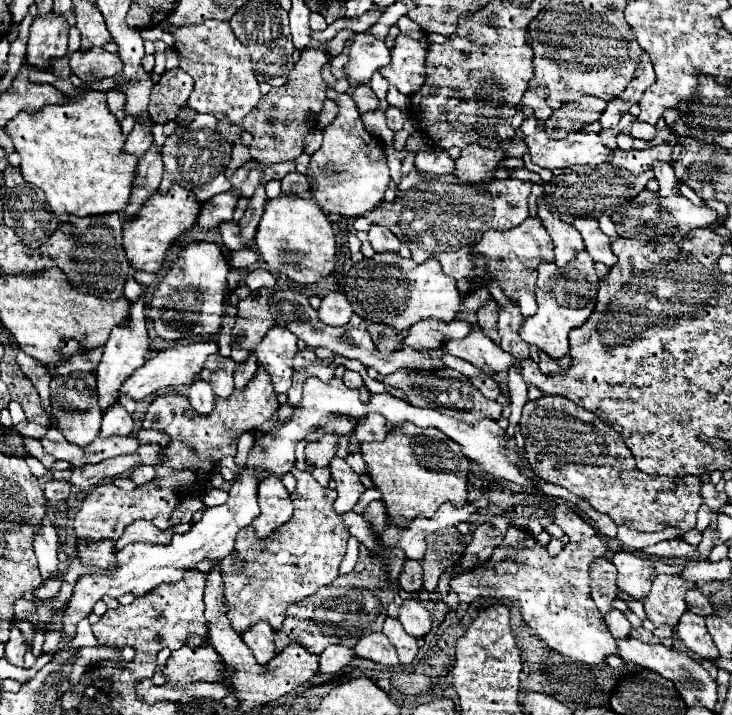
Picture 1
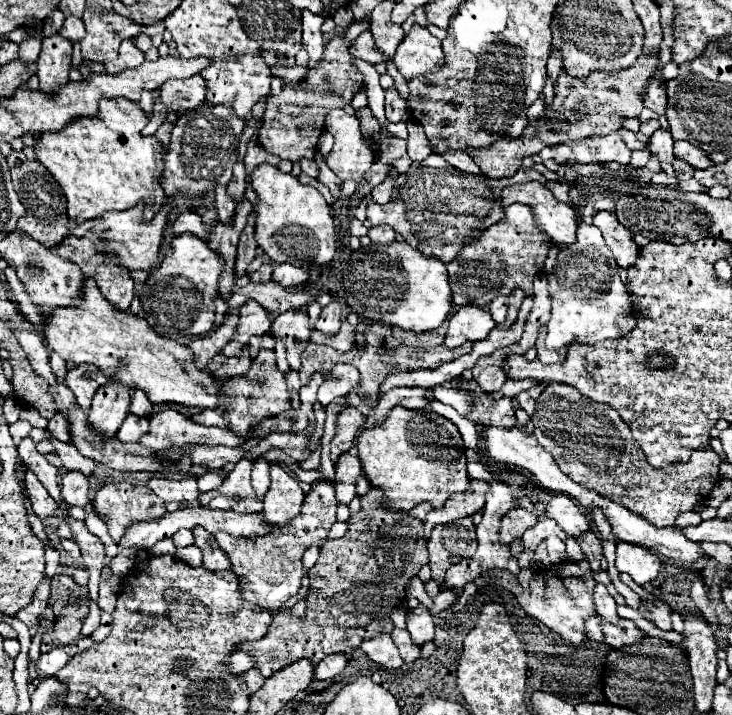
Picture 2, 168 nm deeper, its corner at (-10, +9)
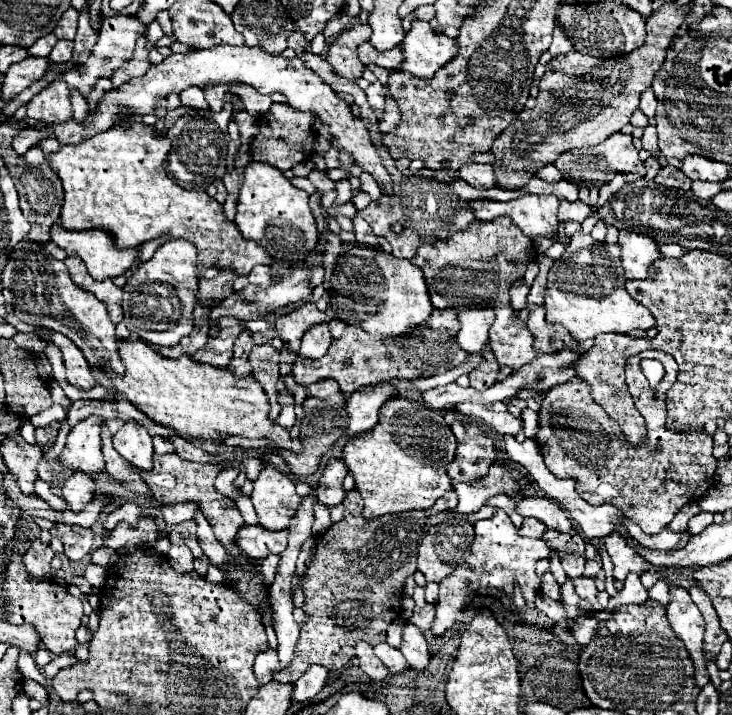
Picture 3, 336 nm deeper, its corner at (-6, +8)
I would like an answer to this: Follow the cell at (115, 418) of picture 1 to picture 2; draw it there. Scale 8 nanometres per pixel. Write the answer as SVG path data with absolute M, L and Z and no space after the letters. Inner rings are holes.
M128 413L128 417L124 419L122 427L118 429L116 437L126 441L126 443L136 443L140 439L140 435L146 433L146 431L148 431L148 417Z

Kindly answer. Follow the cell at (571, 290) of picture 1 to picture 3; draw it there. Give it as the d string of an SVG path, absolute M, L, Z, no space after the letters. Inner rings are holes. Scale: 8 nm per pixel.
M576 232L572 236L566 252L562 254L562 258L558 262L554 262L554 266L548 272L548 288L546 288L546 300L544 300L546 320L550 324L564 326L578 342L586 340L586 338L596 338L602 332L630 334L636 328L640 328L640 330L654 328L656 326L654 316L642 304L632 300L632 296L626 292L624 284L626 284L626 280L624 280L620 244L618 242L614 242L614 244L596 242L590 234Z

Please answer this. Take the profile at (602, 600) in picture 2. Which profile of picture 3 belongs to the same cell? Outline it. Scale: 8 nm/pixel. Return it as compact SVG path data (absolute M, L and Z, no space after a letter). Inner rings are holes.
M580 576L580 578L574 578L572 584L574 584L574 590L576 590L576 594L578 594L580 598L584 598L584 600L588 600L588 602L596 602L598 590L596 590L596 584L594 584L592 578L582 578L582 576Z

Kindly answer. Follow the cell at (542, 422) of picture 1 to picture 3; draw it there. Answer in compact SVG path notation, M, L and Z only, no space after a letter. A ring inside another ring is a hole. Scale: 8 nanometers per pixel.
M572 378L566 384L554 386L546 392L546 398L542 400L542 408L538 412L540 416L540 430L536 440L542 446L544 462L548 470L564 480L574 478L576 480L576 492L592 506L600 504L612 504L622 510L622 514L630 520L634 520L646 534L658 534L662 528L666 528L676 512L690 504L698 502L708 488L716 484L716 460L712 456L712 436L706 430L694 430L684 434L678 434L674 430L668 430L662 418L656 418L656 430L650 428L644 442L640 446L632 446L628 440L624 440L620 428L614 428L614 420L590 398L590 388L584 380ZM584 410L588 410L588 420ZM560 414L560 416L558 416ZM588 422L588 430L580 430L578 426Z

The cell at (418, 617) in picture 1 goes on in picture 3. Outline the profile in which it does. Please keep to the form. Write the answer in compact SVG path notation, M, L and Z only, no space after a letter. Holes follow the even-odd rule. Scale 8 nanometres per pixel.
M412 624L404 626L404 636L402 636L400 652L404 654L410 670L424 672L428 668L428 662L430 662L428 644L426 644L424 634L416 626L412 626Z

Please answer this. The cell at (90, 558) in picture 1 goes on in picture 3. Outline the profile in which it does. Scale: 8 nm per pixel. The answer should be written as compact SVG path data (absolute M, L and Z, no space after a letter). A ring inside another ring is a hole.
M242 526L238 532L238 548L248 558L266 558L286 550L288 530L270 532L262 526Z

